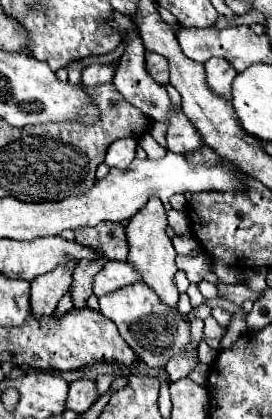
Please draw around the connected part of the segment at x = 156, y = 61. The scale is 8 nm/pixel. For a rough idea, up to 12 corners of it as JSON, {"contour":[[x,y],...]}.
{"contour":[[146,52],[146,70],[162,86],[170,74],[160,54]]}

